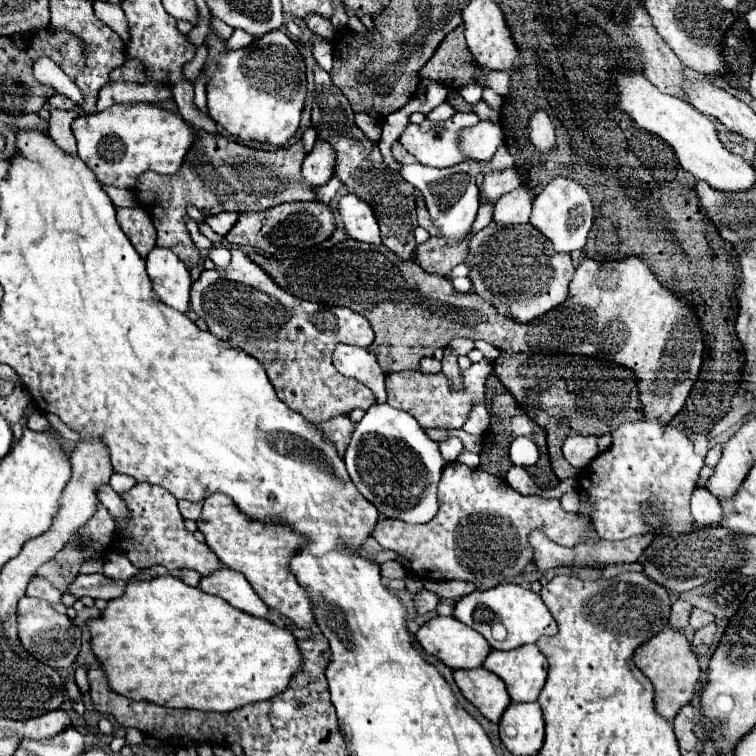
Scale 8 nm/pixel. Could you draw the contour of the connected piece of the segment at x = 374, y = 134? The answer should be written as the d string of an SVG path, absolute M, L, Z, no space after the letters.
M363 112L355 114L355 124L363 130L363 134L369 140L375 140L375 144L381 140L381 124L375 118L371 118L369 114L363 114Z

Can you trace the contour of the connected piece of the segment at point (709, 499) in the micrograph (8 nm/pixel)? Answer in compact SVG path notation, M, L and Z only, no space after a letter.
M695 488L691 498L691 512L699 526L715 526L723 520L723 510L719 500L707 494L705 488Z

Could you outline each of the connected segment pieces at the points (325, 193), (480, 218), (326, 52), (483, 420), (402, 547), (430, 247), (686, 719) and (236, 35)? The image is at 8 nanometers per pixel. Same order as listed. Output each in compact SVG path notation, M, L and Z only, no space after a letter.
M331 176L331 180L329 180L325 186L321 186L321 190L319 190L319 194L321 194L319 202L329 204L329 202L331 202L331 198L335 196L335 192L337 192L341 186L343 186L343 182L341 182L337 176Z
M481 204L479 206L479 214L477 214L477 218L475 218L473 226L471 226L469 236L475 234L475 232L479 232L479 230L483 230L483 228L491 222L491 216L493 216L493 206L489 206L489 204Z
M313 36L313 56L321 68L331 72L333 68L333 46L331 40L323 36Z
M479 404L473 408L469 420L463 424L463 430L469 434L483 434L487 426L489 426L489 412L483 404Z
M451 462L445 466L441 482L439 482L439 512L435 520L427 524L405 524L401 520L379 520L373 528L373 538L387 550L397 554L397 562L417 578L425 580L465 580L473 582L479 590L493 588L503 580L523 574L525 570L533 570L533 548L529 544L529 534L533 530L541 530L549 540L573 548L581 544L585 538L599 540L599 536L591 530L589 516L581 512L565 512L561 508L559 498L543 498L537 494L521 496L507 482L499 480L493 474L487 474L479 468L467 468L465 464Z
M465 236L465 240L461 240L459 244L447 244L443 238L429 238L425 244L419 244L415 250L415 258L417 264L429 272L429 274L439 274L439 276L449 276L449 272L457 266L463 264L469 252L469 236Z
M691 706L683 708L675 720L673 720L673 728L675 728L675 736L677 736L677 742L679 742L679 748L681 750L697 750L697 748L703 748L703 744L697 740L697 736L693 734L693 722L691 722L691 716L693 716L693 710Z
M235 30L235 32L233 32L233 36L227 40L227 48L243 48L243 46L251 44L251 40L255 40L255 36L251 36L249 32Z

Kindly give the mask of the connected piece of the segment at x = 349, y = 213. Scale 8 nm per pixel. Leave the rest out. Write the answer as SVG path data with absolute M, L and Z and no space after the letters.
M347 194L339 202L339 214L347 234L359 242L381 244L379 224L373 216L373 210L367 202L359 200L355 194Z

